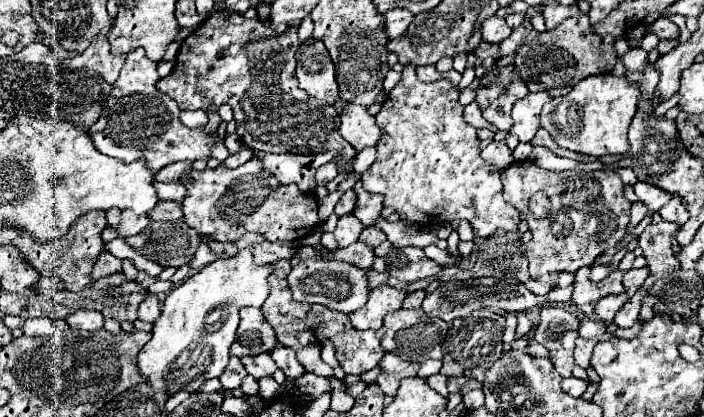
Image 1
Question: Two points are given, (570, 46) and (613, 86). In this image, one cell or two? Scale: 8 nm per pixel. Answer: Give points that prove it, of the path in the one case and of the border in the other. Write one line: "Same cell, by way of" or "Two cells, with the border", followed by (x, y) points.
Two cells, with the border (553, 98), (567, 95), (580, 81), (583, 81), (588, 77), (611, 73)

